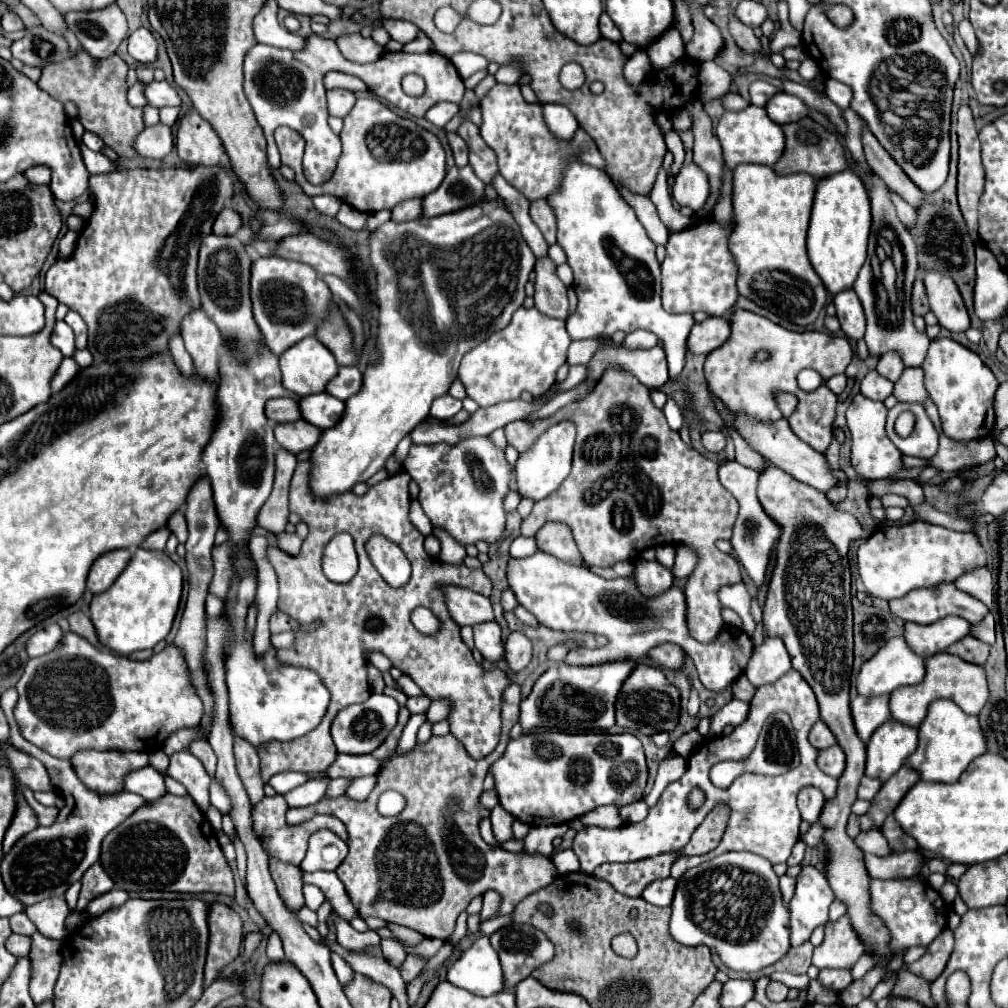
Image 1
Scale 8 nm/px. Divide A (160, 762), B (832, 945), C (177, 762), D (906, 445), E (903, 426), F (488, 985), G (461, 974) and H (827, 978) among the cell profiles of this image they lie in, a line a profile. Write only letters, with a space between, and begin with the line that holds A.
A
B
C
D
E
F G
H

